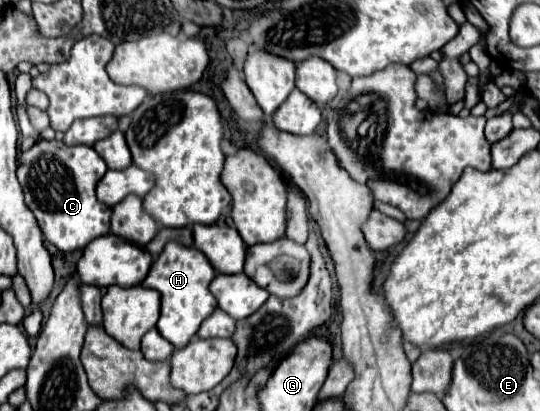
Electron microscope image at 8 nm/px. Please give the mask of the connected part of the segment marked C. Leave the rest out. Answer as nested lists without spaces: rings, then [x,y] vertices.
[[[37,141],[17,159],[17,179],[25,193],[27,207],[35,213],[43,237],[59,251],[83,249],[93,239],[111,233],[111,207],[95,195],[97,181],[105,175],[107,163],[89,145],[67,147],[61,141]]]

